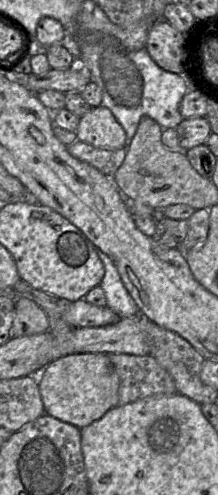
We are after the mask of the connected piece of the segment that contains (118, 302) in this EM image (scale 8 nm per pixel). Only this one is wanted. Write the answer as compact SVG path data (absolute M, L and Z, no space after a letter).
M95 247L103 266L104 277L99 285L106 297L106 306L120 318L134 316L139 309L125 288L114 262Z

